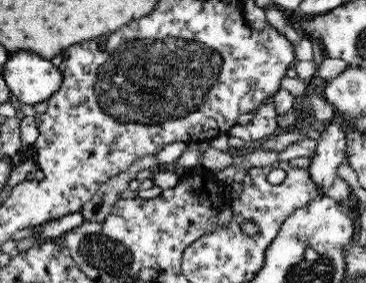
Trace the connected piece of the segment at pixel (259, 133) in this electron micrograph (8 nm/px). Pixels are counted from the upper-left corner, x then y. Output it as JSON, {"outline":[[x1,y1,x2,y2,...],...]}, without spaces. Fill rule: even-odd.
{"outline":[[270,99,258,107,256,115,247,125,234,124,228,129,227,135,240,137,246,143,273,136,278,130,276,117,276,107,274,101]]}

